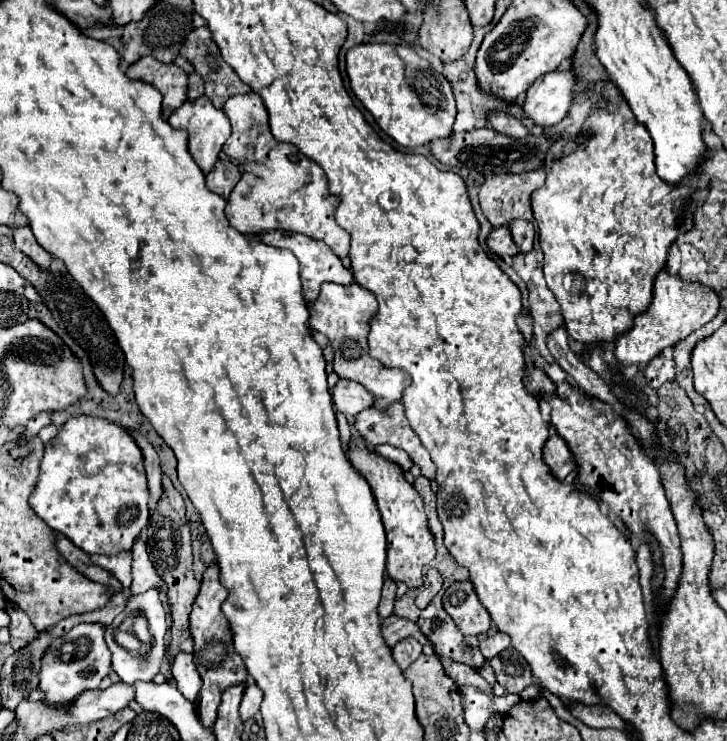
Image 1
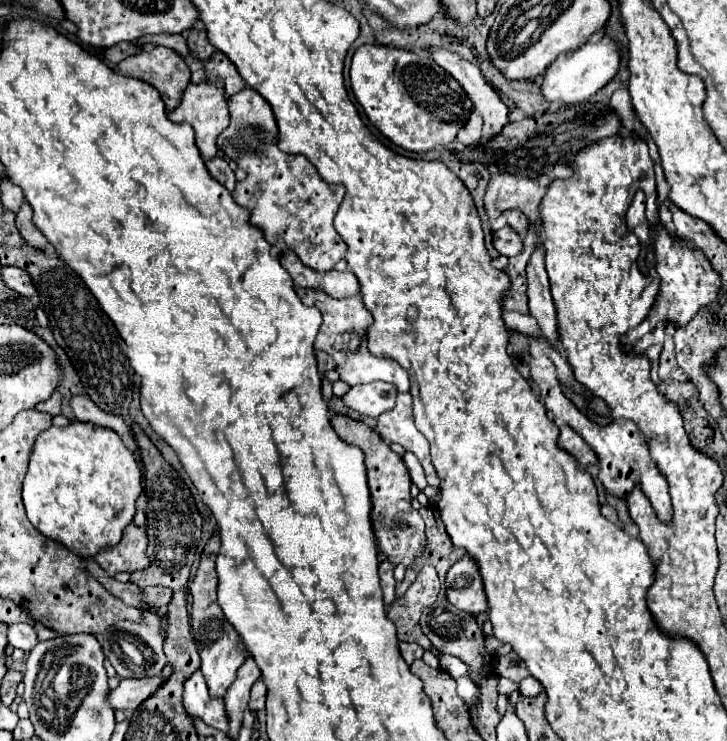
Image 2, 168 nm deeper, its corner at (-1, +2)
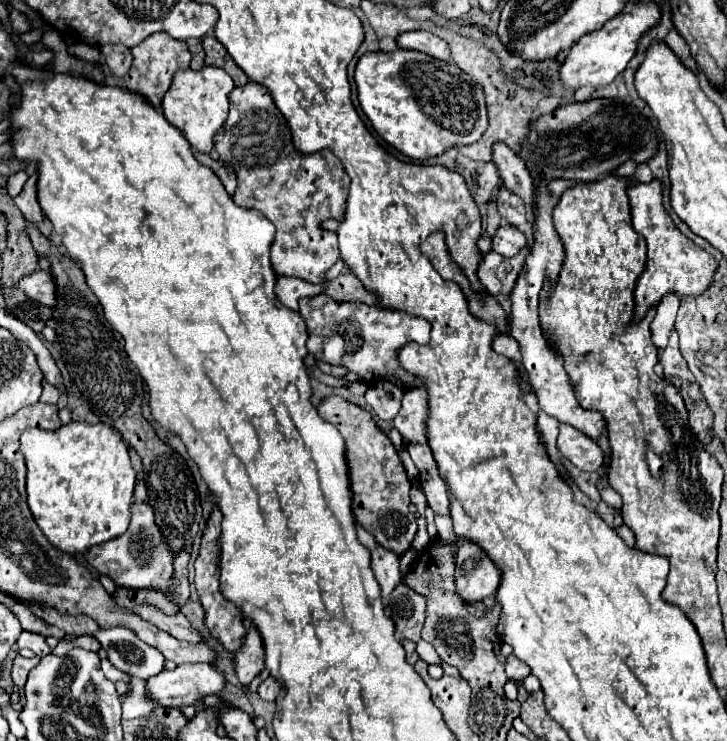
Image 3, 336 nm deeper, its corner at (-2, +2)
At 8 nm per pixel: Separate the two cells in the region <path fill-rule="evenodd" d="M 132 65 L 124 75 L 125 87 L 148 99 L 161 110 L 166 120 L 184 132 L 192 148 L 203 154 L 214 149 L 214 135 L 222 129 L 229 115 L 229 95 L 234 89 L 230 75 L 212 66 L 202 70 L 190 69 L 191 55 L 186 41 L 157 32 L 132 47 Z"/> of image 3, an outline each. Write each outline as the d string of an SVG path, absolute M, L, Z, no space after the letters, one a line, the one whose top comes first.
M157 32L132 47L131 56L132 65L123 77L125 87L142 94L155 109L161 110L163 98L172 85L174 74L190 69L191 55L186 41L174 39L164 32Z
M212 66L202 70L180 70L174 74L172 85L166 92L161 104L161 111L170 124L184 132L192 148L203 154L210 154L214 149L214 135L222 129L229 115L229 95L234 89L230 75Z

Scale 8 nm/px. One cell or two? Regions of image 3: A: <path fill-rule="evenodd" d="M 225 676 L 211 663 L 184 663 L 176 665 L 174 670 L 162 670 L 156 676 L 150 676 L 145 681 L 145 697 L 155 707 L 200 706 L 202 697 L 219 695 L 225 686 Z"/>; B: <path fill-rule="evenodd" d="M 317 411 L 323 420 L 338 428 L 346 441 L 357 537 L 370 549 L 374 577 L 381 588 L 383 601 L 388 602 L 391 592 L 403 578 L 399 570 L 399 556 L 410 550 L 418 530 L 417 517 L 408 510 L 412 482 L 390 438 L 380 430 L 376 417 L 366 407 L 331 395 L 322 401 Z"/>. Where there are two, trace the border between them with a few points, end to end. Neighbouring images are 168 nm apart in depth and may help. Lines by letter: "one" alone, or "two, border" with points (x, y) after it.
A: one
B: two, border (357, 525), (361, 525), (379, 543), (398, 557)

